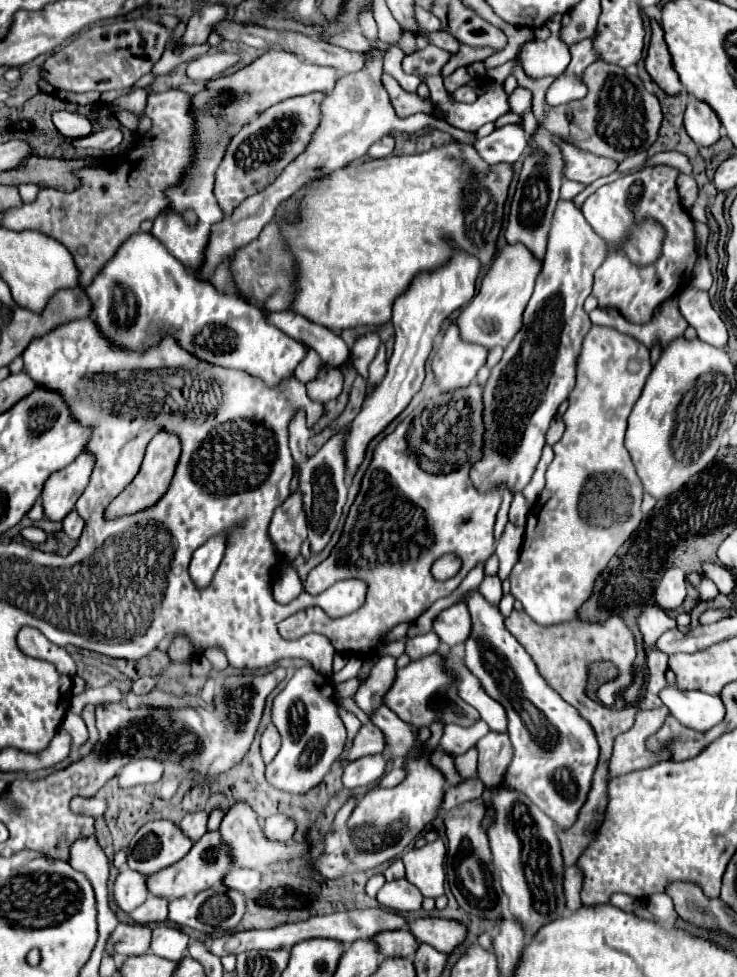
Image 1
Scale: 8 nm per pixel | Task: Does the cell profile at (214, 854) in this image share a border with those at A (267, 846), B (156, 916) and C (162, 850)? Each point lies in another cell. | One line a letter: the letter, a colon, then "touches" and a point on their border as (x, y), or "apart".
A: touches (224, 847)
B: touches (158, 897)
C: touches (172, 864)

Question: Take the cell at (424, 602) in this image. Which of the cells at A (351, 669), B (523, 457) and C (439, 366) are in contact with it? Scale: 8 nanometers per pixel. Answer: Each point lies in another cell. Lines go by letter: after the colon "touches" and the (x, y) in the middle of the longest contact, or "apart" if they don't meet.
A: touches (357, 655)
B: touches (482, 450)
C: touches (458, 388)

